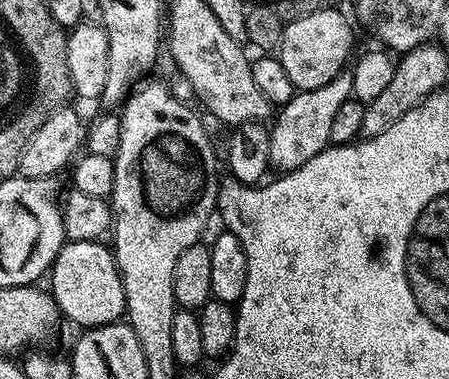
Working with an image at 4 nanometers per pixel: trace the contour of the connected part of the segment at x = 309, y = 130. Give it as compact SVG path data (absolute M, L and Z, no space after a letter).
M342 74L318 83L308 90L298 91L280 109L281 112L272 121L273 128L269 133L269 162L274 169L282 173L294 172L299 166L303 166L311 158L315 158L330 147L331 121L335 118L339 106L343 106L345 100L353 95L353 77Z

